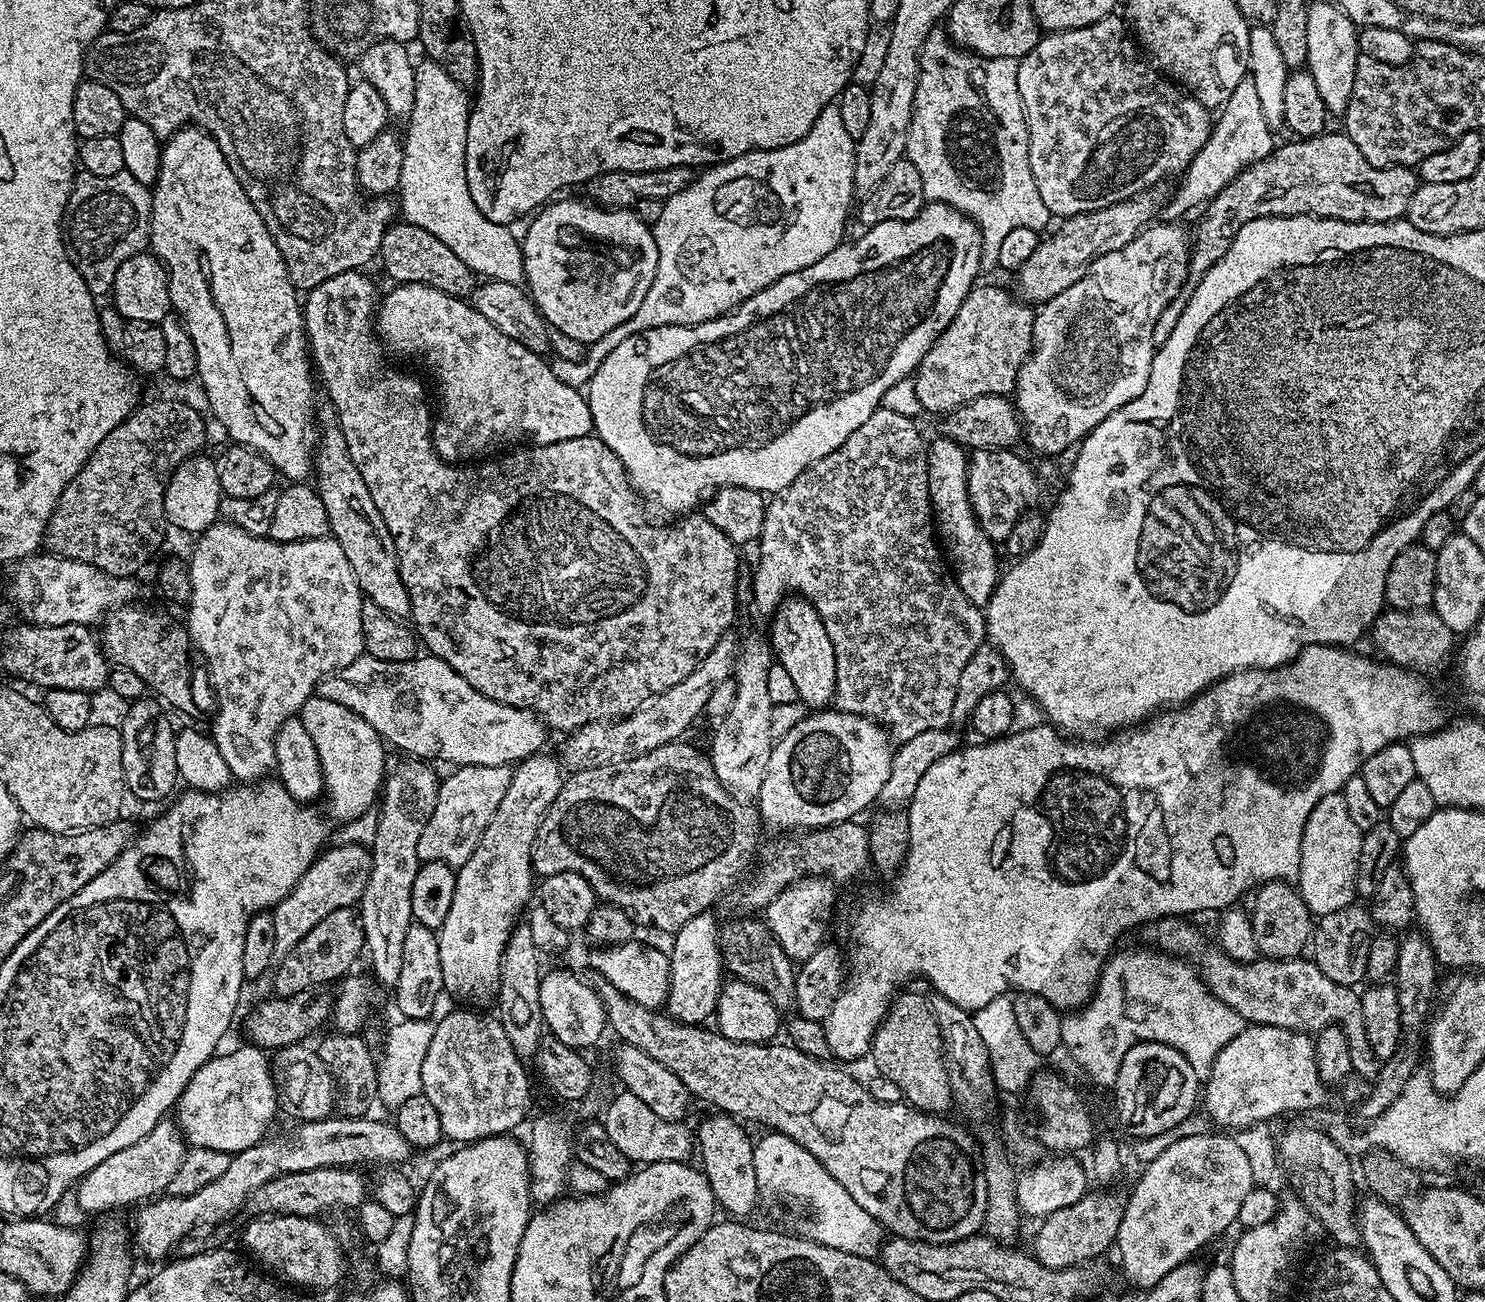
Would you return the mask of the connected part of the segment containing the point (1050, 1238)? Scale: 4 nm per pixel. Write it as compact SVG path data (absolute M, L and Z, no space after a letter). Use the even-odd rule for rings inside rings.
M1085 1193L1070 1207L1064 1206L1047 1215L1034 1238L1032 1254L1050 1269L1079 1267L1115 1245L1118 1226L1123 1216L1123 1203L1114 1196L1092 1196Z

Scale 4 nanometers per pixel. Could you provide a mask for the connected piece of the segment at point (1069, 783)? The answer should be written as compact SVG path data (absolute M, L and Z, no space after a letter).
M1312 644L1309 648L1302 649L1296 656L1296 659L1290 661L1289 664L1284 664L1281 668L1241 668L1217 680L1205 692L1198 693L1193 700L1187 701L1183 706L1177 707L1175 710L1161 711L1159 714L1153 715L1143 726L1129 727L1127 730L1099 742L1081 742L1079 739L1069 738L1053 728L1051 724L1041 722L1041 724L1034 725L1033 728L1026 729L1025 732L1013 730L1007 736L1002 736L998 740L975 742L976 744L970 745L969 748L961 747L955 752L938 758L938 762L934 762L934 766L930 766L930 770L926 770L926 774L922 774L922 782L918 782L916 795L912 797L912 802L906 809L908 817L908 854L906 864L907 867L910 866L912 868L953 868L953 872L944 872L941 876L927 876L924 872L912 872L909 876L900 876L893 882L892 893L889 896L884 896L881 900L868 900L857 910L856 921L852 924L852 940L856 943L856 949L852 952L853 966L852 968L850 966L851 976L845 983L840 996L832 1003L832 1009L826 1021L829 1053L833 1057L836 1055L837 1058L835 1057L835 1059L837 1061L856 1060L859 1056L867 1057L872 1047L872 1039L876 1033L876 1028L879 1026L880 1021L883 1020L884 1014L888 1010L888 1005L892 1002L892 997L897 995L898 990L903 989L907 985L904 984L907 980L912 980L915 976L921 976L922 979L928 980L929 986L933 988L931 991L935 995L946 998L950 1002L954 1002L954 1006L971 1013L976 1012L982 1006L986 1006L986 1002L994 1002L994 998L1022 992L1038 994L1042 998L1046 998L1046 1002L1050 1002L1054 1007L1061 1010L1079 1010L1091 1000L1092 993L1096 990L1096 983L1099 982L1100 974L1104 970L1104 965L1108 963L1110 953L1117 947L1117 945L1115 946L1116 939L1123 932L1128 932L1131 928L1136 927L1136 929L1139 929L1141 926L1150 924L1154 920L1160 920L1163 916L1184 918L1189 915L1187 912L1212 912L1215 908L1227 910L1237 903L1236 899L1247 890L1248 884L1253 883L1252 885L1259 886L1270 880L1295 881L1300 874L1302 830L1306 826L1306 818L1310 818L1310 810L1314 810L1314 806L1318 806L1318 802L1322 798L1326 798L1326 794L1341 791L1345 782L1359 773L1360 767L1366 762L1366 758L1370 758L1370 754L1382 750L1382 746L1397 743L1401 738L1427 736L1428 733L1437 731L1445 723L1443 710L1436 708L1436 700L1432 697L1431 690L1426 685L1420 684L1421 677L1415 671L1402 668L1400 665L1391 662L1381 662L1379 659L1376 659L1377 661L1371 660L1368 656L1359 656L1358 653L1352 651L1356 650L1349 650L1347 647L1334 644Z

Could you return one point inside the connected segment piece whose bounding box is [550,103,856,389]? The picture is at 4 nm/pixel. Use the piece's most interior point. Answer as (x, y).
(742, 225)

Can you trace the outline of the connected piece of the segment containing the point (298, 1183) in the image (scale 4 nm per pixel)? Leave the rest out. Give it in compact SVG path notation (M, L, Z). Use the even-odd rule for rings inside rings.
M322 1167L318 1170L299 1171L298 1174L276 1176L251 1195L246 1210L249 1215L269 1215L272 1213L289 1216L317 1217L328 1208L349 1208L361 1206L368 1196L368 1182L354 1168Z

